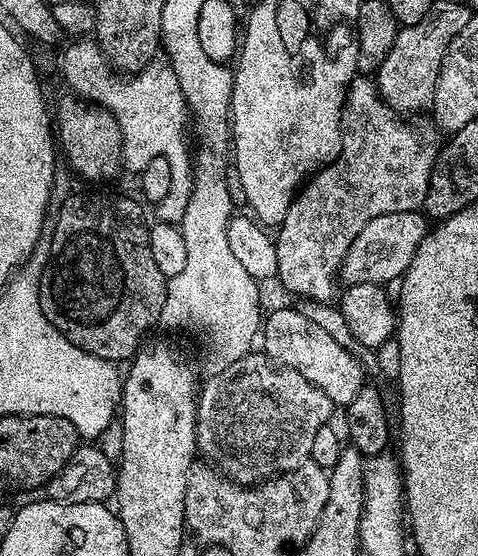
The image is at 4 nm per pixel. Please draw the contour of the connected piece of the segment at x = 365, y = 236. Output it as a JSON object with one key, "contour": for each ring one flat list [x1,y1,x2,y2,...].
{"contour":[[422,211,398,212,397,214,381,214,373,218,353,238,353,246,349,246,347,257,339,267,339,280,350,286,361,282,373,282,384,286,390,285,390,280,398,281,407,271,409,262,413,262,413,254,417,254,417,246,429,231,429,220]]}

